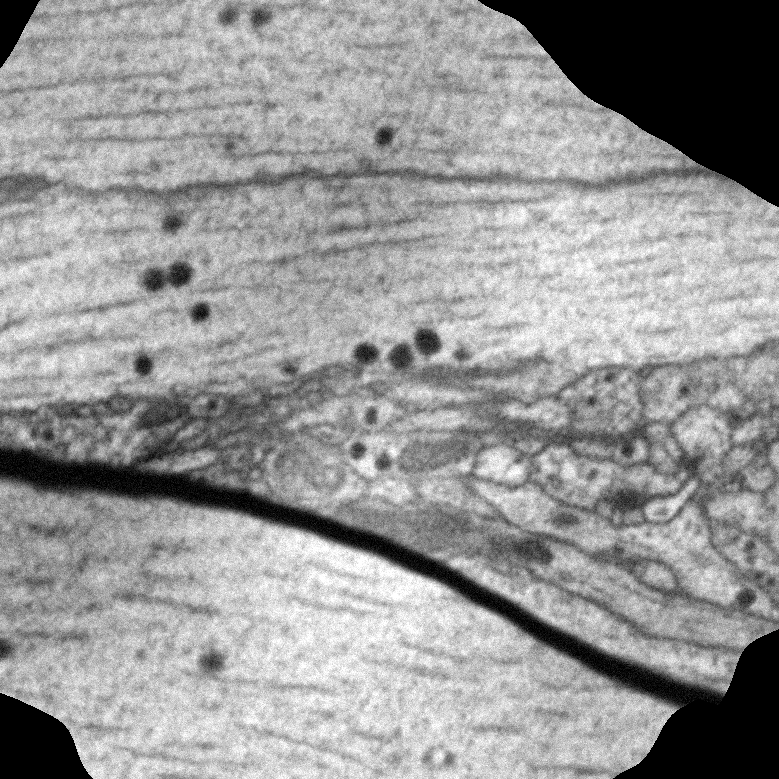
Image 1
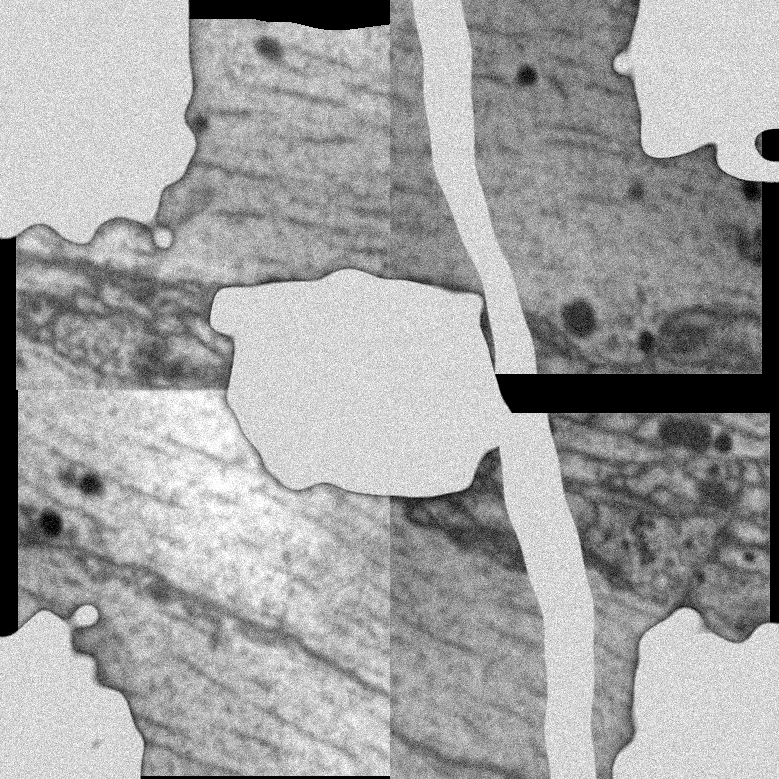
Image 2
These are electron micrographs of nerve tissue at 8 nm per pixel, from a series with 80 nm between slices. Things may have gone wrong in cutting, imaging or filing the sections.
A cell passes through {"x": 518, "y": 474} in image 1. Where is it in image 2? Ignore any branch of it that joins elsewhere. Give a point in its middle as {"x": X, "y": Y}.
{"x": 572, "y": 466}

